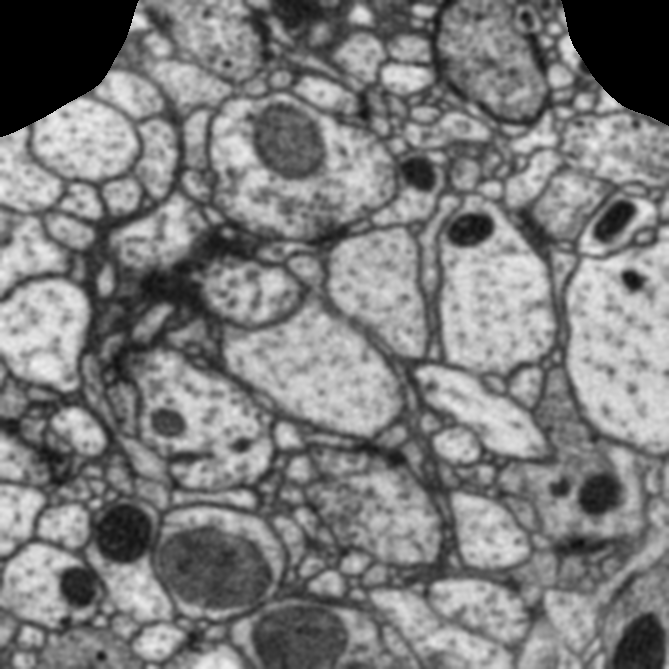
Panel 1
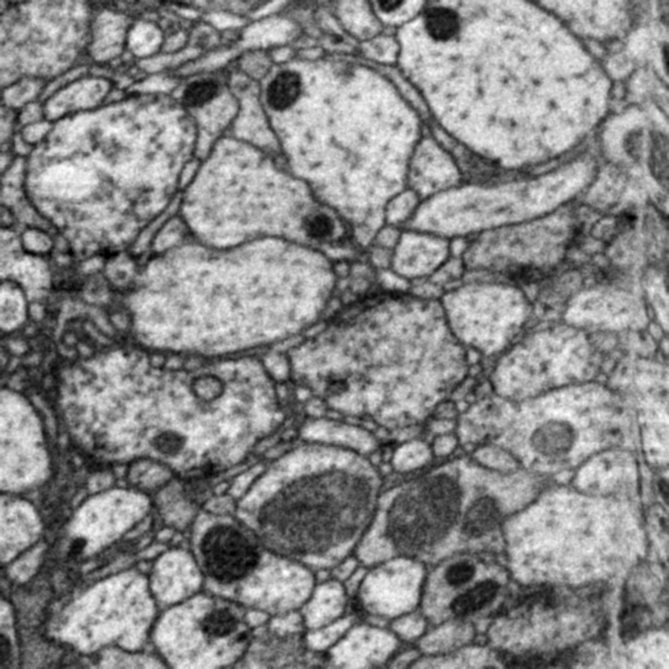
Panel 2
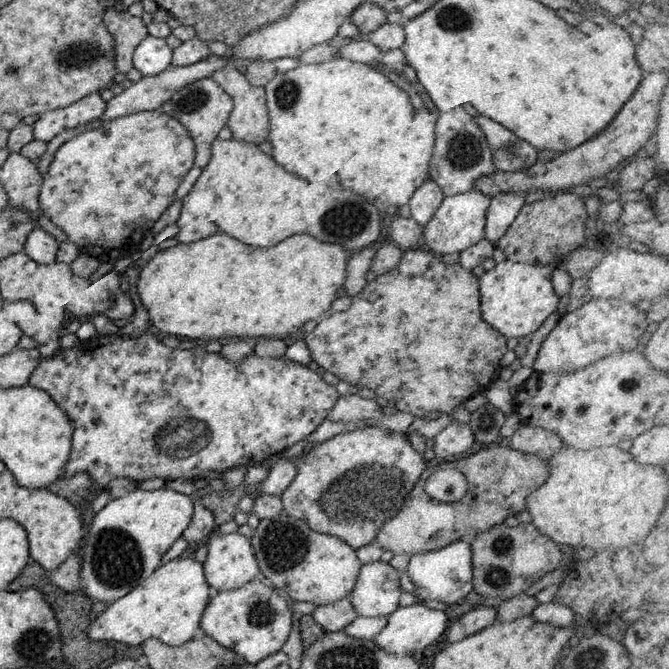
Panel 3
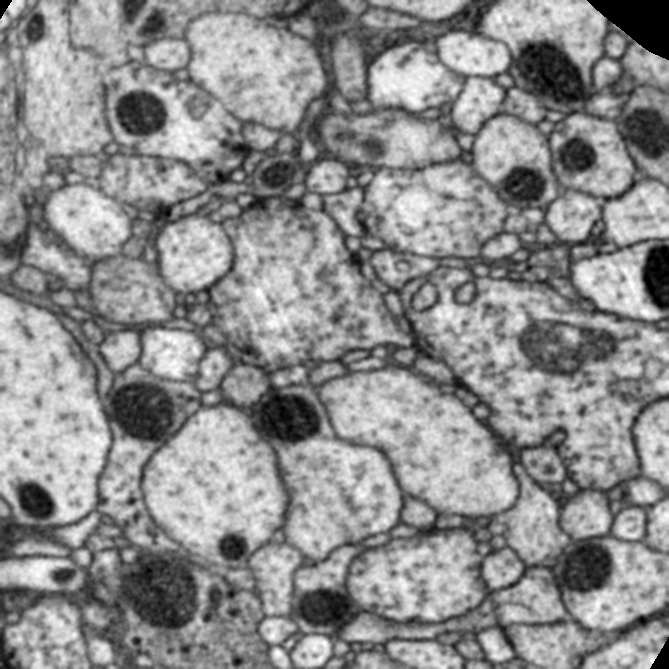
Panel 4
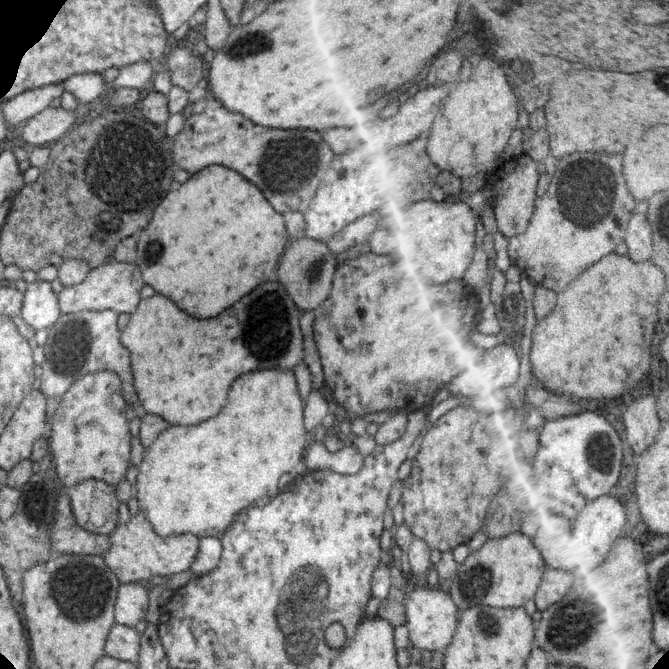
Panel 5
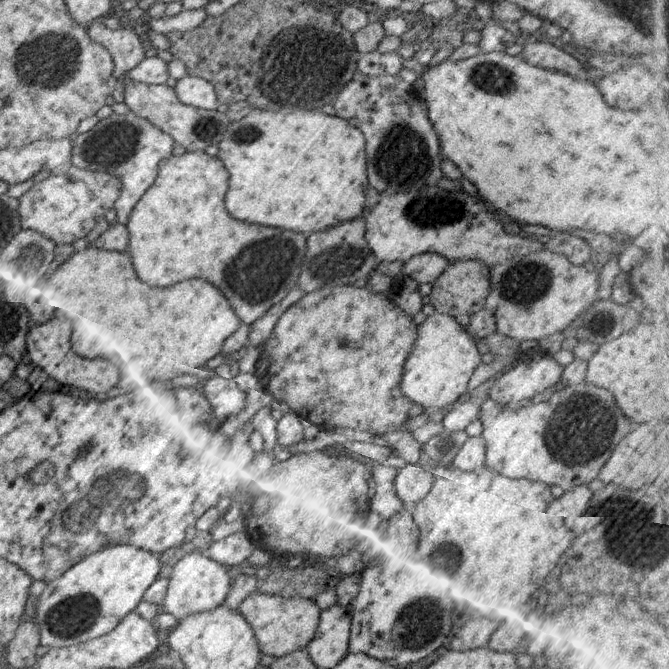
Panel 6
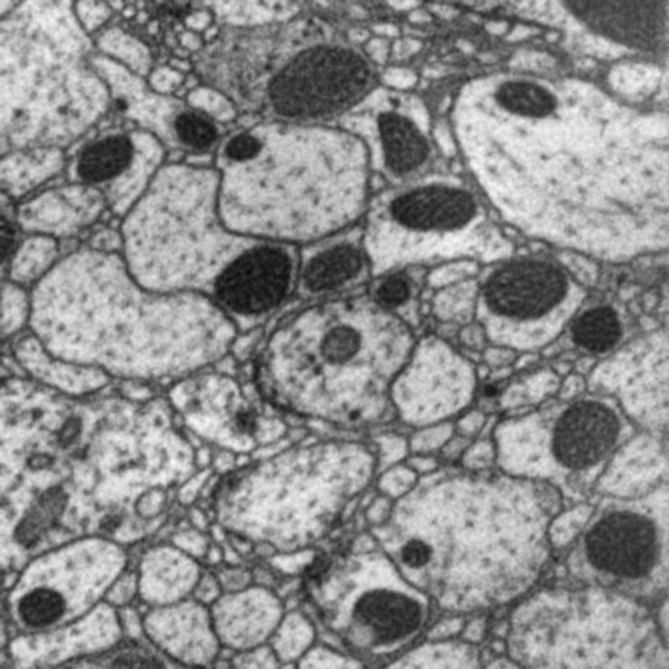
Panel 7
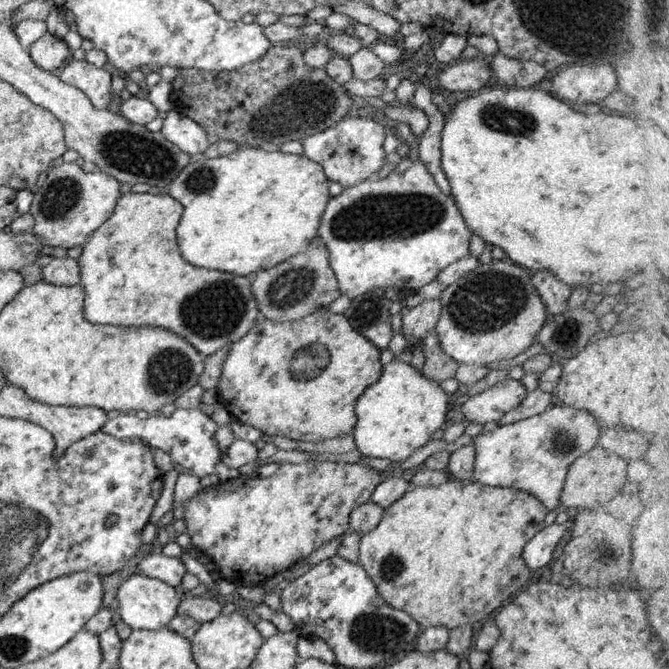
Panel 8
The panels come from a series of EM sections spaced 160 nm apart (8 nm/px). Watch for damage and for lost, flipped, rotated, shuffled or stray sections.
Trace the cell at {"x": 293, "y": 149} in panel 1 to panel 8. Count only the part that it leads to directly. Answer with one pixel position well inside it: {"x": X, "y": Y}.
{"x": 5, "y": 252}

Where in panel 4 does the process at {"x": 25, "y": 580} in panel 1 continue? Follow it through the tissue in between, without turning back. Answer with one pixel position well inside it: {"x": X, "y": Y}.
{"x": 587, "y": 152}

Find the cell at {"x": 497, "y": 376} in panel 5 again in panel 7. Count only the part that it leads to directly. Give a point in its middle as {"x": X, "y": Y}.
{"x": 396, "y": 482}

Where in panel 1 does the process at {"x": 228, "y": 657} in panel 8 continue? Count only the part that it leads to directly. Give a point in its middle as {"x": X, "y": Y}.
{"x": 122, "y": 534}

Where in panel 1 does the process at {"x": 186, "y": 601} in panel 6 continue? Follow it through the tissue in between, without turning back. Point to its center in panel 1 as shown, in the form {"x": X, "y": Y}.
{"x": 67, "y": 525}

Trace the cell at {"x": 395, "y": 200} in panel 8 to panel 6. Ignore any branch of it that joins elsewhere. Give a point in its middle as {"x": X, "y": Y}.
{"x": 450, "y": 223}

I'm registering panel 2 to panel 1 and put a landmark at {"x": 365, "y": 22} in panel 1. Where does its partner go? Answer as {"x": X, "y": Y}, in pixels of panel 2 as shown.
{"x": 77, "y": 11}

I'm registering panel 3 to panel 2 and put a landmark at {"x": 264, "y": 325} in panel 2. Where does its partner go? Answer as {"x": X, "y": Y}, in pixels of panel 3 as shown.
{"x": 314, "y": 314}

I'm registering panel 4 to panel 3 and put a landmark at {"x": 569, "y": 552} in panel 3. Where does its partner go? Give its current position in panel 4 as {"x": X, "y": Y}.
{"x": 282, "y": 12}

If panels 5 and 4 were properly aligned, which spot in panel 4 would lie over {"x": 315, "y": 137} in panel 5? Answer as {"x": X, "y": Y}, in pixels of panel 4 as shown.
{"x": 114, "y": 402}

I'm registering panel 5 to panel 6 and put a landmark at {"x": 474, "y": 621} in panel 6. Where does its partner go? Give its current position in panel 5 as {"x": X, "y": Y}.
{"x": 622, "y": 425}

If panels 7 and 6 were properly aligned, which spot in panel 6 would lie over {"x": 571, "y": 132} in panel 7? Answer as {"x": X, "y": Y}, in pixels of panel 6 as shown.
{"x": 556, "y": 125}

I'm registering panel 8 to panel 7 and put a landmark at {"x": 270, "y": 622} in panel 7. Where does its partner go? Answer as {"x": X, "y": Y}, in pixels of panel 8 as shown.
{"x": 268, "y": 647}

